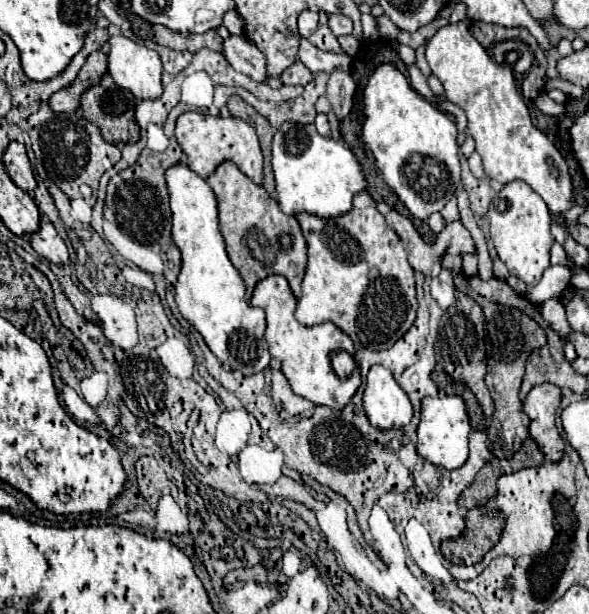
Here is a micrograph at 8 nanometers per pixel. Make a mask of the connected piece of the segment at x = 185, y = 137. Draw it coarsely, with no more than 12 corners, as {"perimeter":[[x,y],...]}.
{"perimeter":[[179,115],[177,143],[207,179],[233,161],[263,183],[255,129],[237,117]]}

